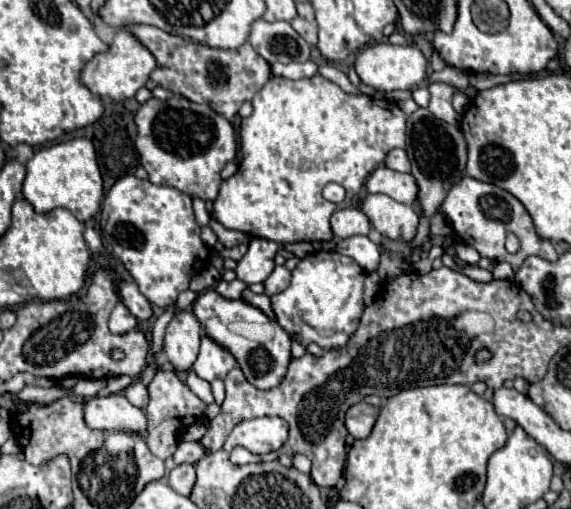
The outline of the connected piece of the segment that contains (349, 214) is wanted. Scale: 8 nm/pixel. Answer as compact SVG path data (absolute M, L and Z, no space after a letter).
M358 207L336 211L330 217L330 227L332 227L334 237L340 237L340 239L346 239L352 235L368 235L372 229L368 217Z

